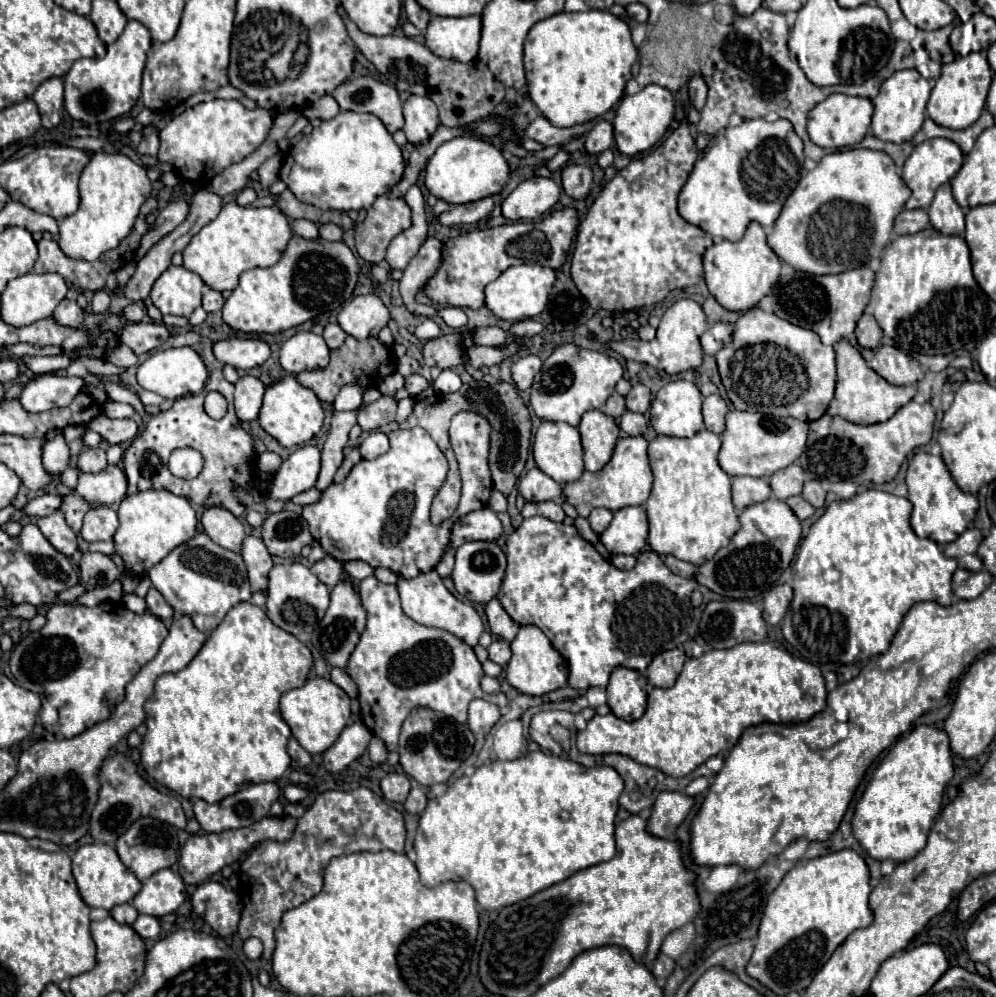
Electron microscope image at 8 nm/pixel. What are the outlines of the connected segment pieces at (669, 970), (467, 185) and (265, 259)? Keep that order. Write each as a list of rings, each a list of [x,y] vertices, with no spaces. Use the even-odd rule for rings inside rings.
[[[659,954],[653,964],[653,974],[657,978],[669,978],[673,974],[673,970],[675,970],[675,960],[669,958],[667,954]]]
[[[457,136],[441,144],[427,162],[425,186],[449,204],[467,204],[499,194],[509,180],[509,164],[501,150],[477,136]]]
[[[233,200],[221,208],[215,220],[211,220],[193,236],[189,246],[183,250],[183,266],[191,272],[197,272],[203,278],[203,282],[213,290],[219,292],[233,290],[239,282],[239,276],[245,270],[277,264],[291,236],[293,236],[291,224],[277,206],[247,208],[239,206]]]

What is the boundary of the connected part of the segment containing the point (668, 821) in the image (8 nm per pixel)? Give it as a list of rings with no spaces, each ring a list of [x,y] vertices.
[[[661,792],[653,804],[653,814],[647,820],[647,830],[653,836],[671,840],[693,804],[695,798],[687,796],[685,792]]]

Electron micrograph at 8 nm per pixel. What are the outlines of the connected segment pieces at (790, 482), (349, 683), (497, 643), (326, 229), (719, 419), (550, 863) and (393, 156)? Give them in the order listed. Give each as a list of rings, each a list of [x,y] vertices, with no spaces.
[[[791,464],[773,476],[769,476],[769,484],[773,488],[773,496],[779,500],[787,500],[789,496],[797,496],[805,484],[805,470],[799,464]]]
[[[333,668],[333,670],[331,670],[331,680],[333,680],[333,684],[337,684],[339,688],[343,688],[349,698],[357,698],[357,686],[355,686],[355,682],[345,674],[345,670]]]
[[[493,640],[493,644],[487,648],[489,650],[489,658],[501,666],[507,666],[507,662],[511,660],[511,644],[505,640]]]
[[[323,224],[319,228],[319,236],[325,238],[325,240],[341,240],[343,230],[339,226],[335,226],[335,224]]]
[[[719,394],[707,396],[703,400],[705,428],[711,430],[711,432],[715,432],[715,434],[721,434],[725,430],[725,416],[727,416],[727,412],[729,412],[727,402]]]
[[[543,750],[529,752],[529,754],[525,754],[525,756],[517,758],[517,760],[511,760],[511,762],[503,762],[503,760],[487,762],[487,764],[479,766],[473,776],[461,776],[457,782],[453,782],[447,788],[447,792],[441,798],[429,800],[427,808],[423,810],[423,814],[419,818],[419,828],[417,828],[417,834],[415,834],[415,852],[417,852],[415,866],[417,866],[419,874],[421,874],[421,882],[425,886],[433,888],[433,886],[443,884],[443,882],[465,880],[467,884],[473,886],[477,904],[483,910],[501,910],[501,908],[505,908],[509,904],[525,900],[525,898],[537,894],[539,890],[545,890],[551,884],[557,884],[557,882],[569,878],[577,870],[589,868],[589,866],[599,864],[599,862],[607,862],[607,860],[611,860],[615,856],[615,836],[613,836],[613,832],[615,832],[615,816],[617,816],[621,792],[623,792],[623,780],[613,768],[609,768],[609,766],[585,768],[585,766],[581,766],[577,762],[563,760],[559,756],[551,756],[551,754],[543,752]]]
[[[339,112],[335,118],[321,122],[311,134],[305,134],[285,156],[279,178],[289,186],[289,190],[305,204],[313,204],[321,210],[361,210],[369,208],[375,198],[389,194],[389,190],[401,180],[405,168],[405,160],[401,148],[393,140],[391,132],[381,124],[381,120],[373,114],[357,114],[357,112]]]

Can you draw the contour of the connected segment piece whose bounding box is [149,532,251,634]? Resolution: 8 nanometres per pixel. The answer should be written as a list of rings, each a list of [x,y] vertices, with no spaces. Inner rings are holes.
[[[199,532],[185,544],[177,546],[167,558],[155,564],[149,570],[149,578],[175,612],[191,616],[195,626],[205,634],[213,632],[233,606],[251,596],[241,554],[217,546],[205,532]]]

